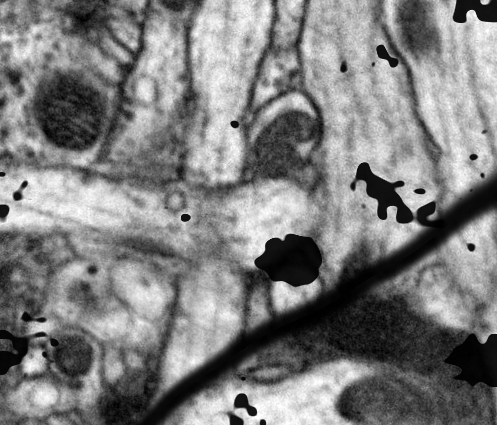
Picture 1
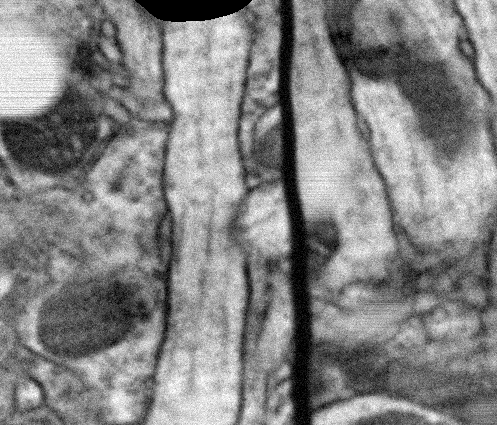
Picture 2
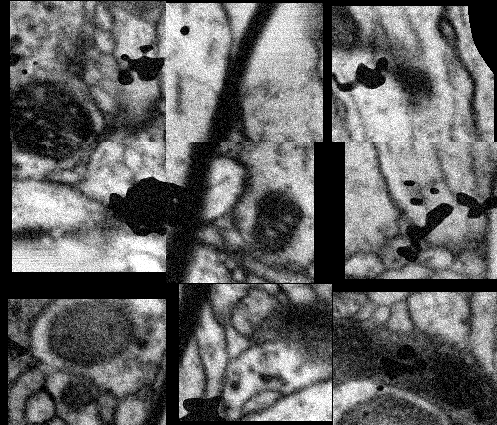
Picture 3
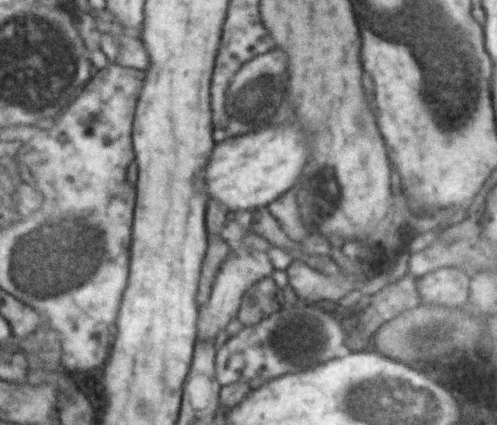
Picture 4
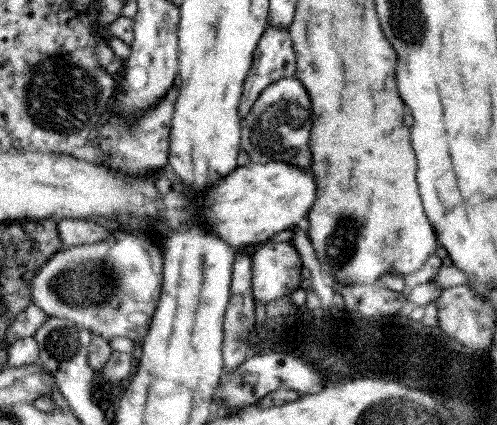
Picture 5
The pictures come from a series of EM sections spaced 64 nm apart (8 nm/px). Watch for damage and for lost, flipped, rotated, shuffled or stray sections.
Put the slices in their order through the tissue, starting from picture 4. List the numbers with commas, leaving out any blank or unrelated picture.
4, 2, 3, 5, 1

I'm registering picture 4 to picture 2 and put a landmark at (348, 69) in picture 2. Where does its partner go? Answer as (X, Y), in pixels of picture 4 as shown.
(360, 29)

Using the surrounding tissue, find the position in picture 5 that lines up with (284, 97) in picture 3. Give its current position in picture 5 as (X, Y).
(356, 100)

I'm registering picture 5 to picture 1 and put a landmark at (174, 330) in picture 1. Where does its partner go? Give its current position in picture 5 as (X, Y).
(160, 312)

